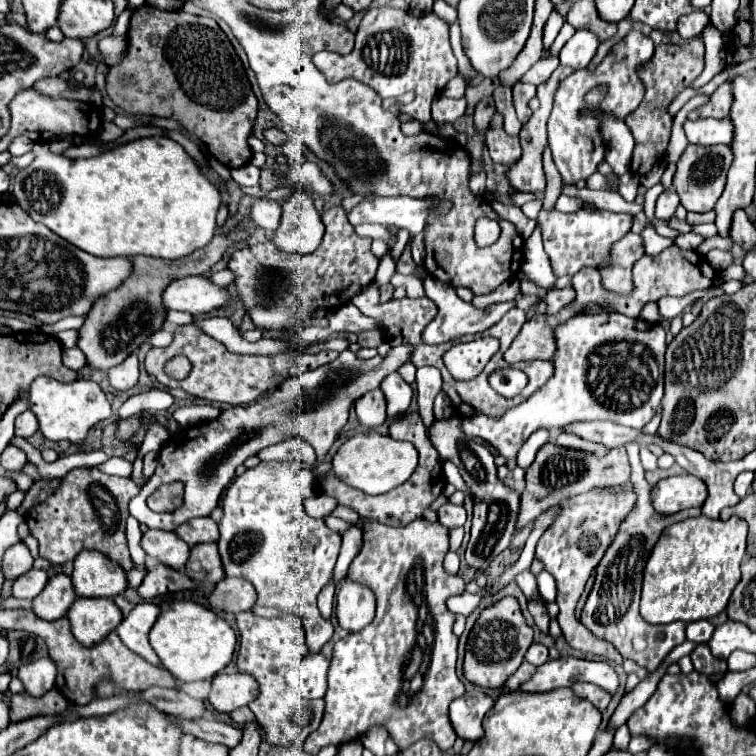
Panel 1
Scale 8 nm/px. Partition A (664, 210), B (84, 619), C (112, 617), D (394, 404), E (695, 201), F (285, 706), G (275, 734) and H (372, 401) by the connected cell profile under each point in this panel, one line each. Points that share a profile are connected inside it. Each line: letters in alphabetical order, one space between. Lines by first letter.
A
B C
D
E
F G
H

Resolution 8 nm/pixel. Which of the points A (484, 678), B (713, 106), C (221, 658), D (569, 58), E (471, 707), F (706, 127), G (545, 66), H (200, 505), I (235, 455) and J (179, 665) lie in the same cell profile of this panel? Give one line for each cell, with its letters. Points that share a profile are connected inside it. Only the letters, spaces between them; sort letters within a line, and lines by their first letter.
A
B
C J
D
E
F
G
H I

